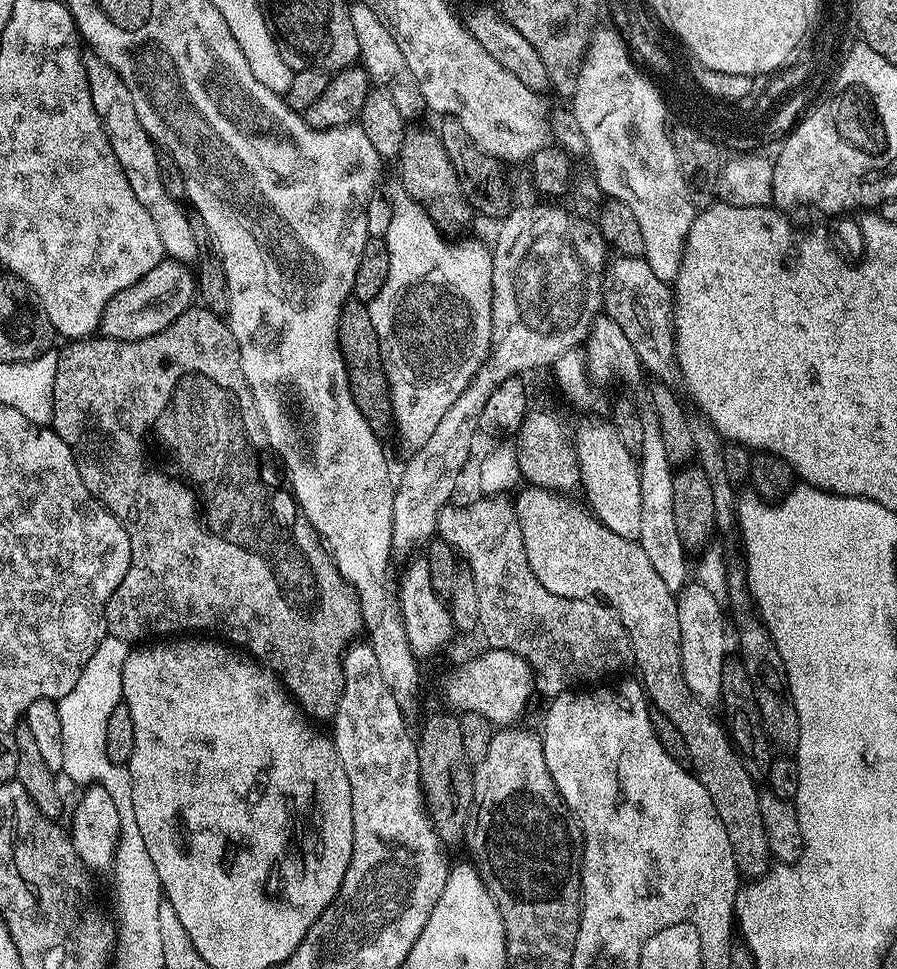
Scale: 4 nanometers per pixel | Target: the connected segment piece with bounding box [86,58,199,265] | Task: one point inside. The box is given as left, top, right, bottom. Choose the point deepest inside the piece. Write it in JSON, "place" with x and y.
{"place":[136,152]}

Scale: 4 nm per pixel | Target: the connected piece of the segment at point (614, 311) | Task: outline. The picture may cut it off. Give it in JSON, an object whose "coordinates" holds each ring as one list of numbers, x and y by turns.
{"coordinates":[[621,256,607,261,604,270,604,303,603,311,614,322,618,322,622,334,626,334,626,339,630,341,630,346,634,346,634,354,640,360,641,369,648,372,660,382,671,381,671,376,677,375,678,369,674,361,676,357,676,336,672,326,672,310,674,307,674,292,669,281,657,278,654,270,645,260,638,256]]}

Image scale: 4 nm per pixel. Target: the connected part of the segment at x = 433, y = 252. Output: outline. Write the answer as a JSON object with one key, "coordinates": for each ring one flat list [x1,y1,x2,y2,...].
{"coordinates":[[407,198,401,199,401,201,400,205,397,203,395,207,393,207,392,218,390,220,388,235,386,237,388,249,390,250,390,274,386,274,386,286,382,286,378,298,374,298,368,304,368,313,370,314,370,322,374,322,374,334,378,334,378,346,380,347,380,353,382,354,382,366,384,367,384,373,388,379,388,396,392,400,392,418,394,421,395,431,397,433,400,431,400,436,404,439,404,444,408,447,408,450,415,450,422,446,426,446,430,434,434,434,434,429,438,427,438,422,442,422,442,418,446,415,446,410,450,410,450,406,454,406,454,402,458,402,458,397,462,395,462,390,466,390,466,386,470,386,474,374,478,374,478,370,482,365,484,365,486,358,492,352,492,253,487,247,483,248,480,244,460,244,464,242,449,242,434,226,434,222,426,214,426,210,422,210,422,206,418,206,413,200]]}

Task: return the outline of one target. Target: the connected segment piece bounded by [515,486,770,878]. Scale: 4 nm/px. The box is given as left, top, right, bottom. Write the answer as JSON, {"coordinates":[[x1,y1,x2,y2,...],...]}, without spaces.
{"coordinates":[[531,486,525,489,516,500,516,516,520,520,526,562,534,578,538,578,538,582,542,582,542,586,546,586,550,594,558,594,562,598,571,600,599,598,615,612,616,618,622,622,624,631,632,639,632,659,635,671,640,671,639,683,643,684,651,707,666,718,670,718,670,722,674,722,674,727,682,733,688,751,687,763,702,782,702,786,706,786,710,798,714,798,714,810,718,810,718,818,722,818,722,826,726,826,726,834,730,834,730,846,736,855,737,865,745,877,762,876,770,866,770,853,766,826,762,822,760,809,761,789,756,788,752,782,753,773,744,767,744,762,740,759,739,751,732,743,725,725,717,717,716,721,708,709,711,707,705,701,699,700,690,690,690,686,686,686,680,657,680,627,676,596,655,572,650,557,646,555,646,550,642,550,639,542,614,534,613,530,608,529,587,509,582,510,568,502,565,495]]}

